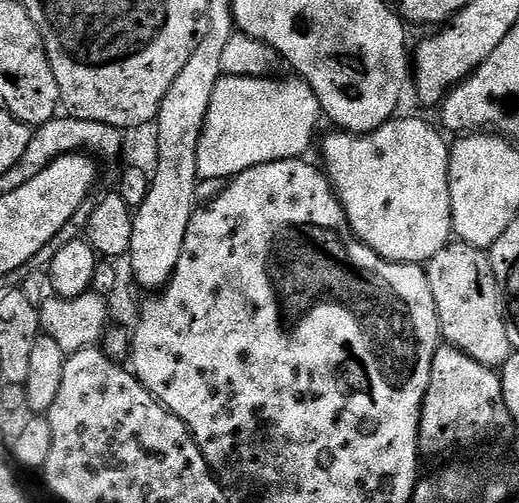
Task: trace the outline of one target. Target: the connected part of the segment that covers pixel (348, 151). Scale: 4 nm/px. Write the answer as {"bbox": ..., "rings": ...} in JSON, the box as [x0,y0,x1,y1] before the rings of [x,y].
{"bbox":[322,117,452,264],"rings":[[[395,117],[367,135],[335,130],[334,135],[328,136],[322,143],[325,170],[346,211],[350,230],[381,259],[390,263],[429,264],[430,259],[436,257],[436,253],[440,253],[440,249],[444,249],[452,239],[450,147],[442,140],[443,132],[435,127],[429,127],[422,119]]]}

